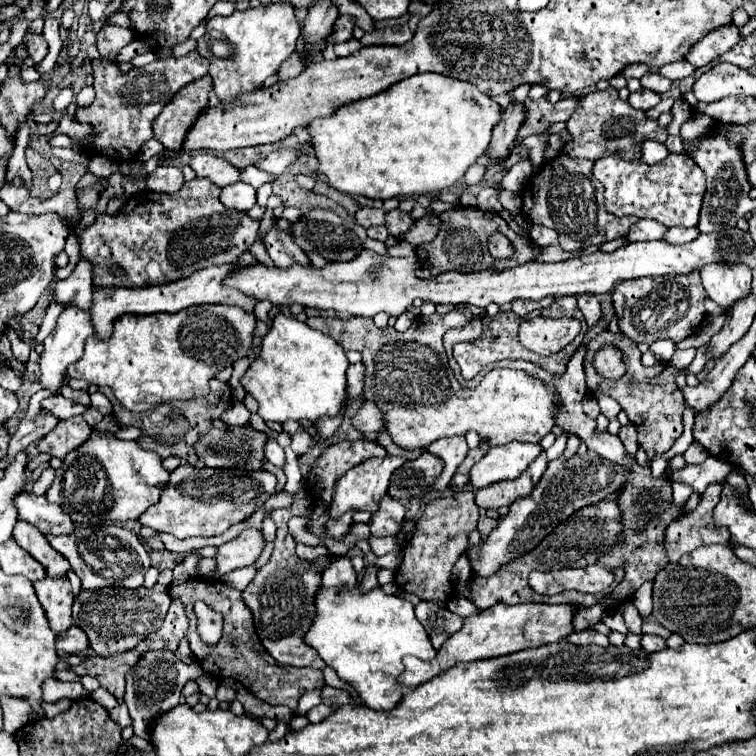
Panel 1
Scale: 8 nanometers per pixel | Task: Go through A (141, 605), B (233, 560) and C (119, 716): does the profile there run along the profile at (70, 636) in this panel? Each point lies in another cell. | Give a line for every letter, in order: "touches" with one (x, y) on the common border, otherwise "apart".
A: touches (83, 632)
B: apart
C: apart

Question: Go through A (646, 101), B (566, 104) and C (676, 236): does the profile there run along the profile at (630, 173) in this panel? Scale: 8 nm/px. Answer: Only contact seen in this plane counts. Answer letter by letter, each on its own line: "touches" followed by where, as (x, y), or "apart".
A: apart
B: apart
C: touches (683, 226)

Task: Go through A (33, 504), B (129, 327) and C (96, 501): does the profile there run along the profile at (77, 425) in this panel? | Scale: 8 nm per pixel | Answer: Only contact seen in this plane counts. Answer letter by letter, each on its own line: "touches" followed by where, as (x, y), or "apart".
A: apart
B: apart
C: touches (78, 446)

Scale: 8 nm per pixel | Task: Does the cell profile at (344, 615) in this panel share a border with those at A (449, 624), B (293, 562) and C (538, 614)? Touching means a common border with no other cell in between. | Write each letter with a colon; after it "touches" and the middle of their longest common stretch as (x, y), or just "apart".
A: touches (424, 629)
B: touches (309, 629)
C: touches (404, 666)

